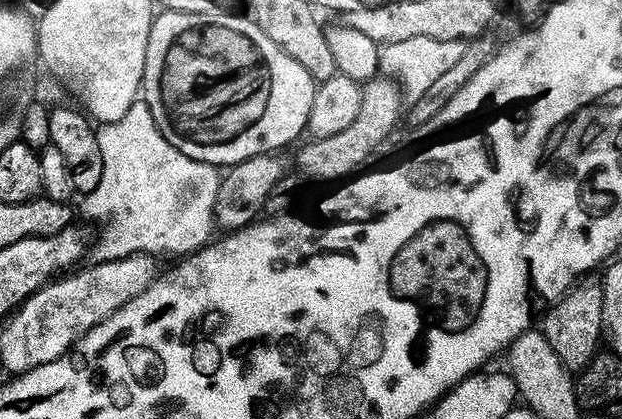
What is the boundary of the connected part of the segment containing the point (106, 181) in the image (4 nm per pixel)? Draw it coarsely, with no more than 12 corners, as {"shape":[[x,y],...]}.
{"shape":[[135,100],[97,129],[94,263],[214,237],[222,173]]}

